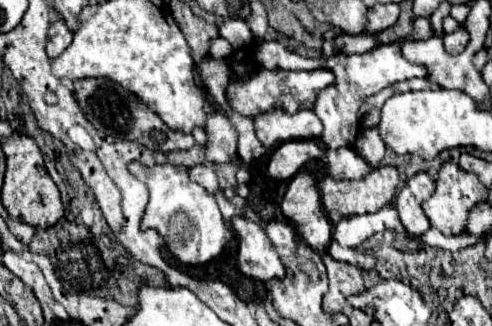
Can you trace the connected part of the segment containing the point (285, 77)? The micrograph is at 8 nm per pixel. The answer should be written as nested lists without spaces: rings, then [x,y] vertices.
[[[261,68],[249,80],[231,82],[227,88],[227,100],[235,112],[247,118],[255,118],[275,108],[281,108],[287,114],[295,114],[299,110],[311,110],[315,106],[317,94],[323,88],[331,86],[334,80],[335,76],[329,68],[315,68],[315,70],[265,70]]]

